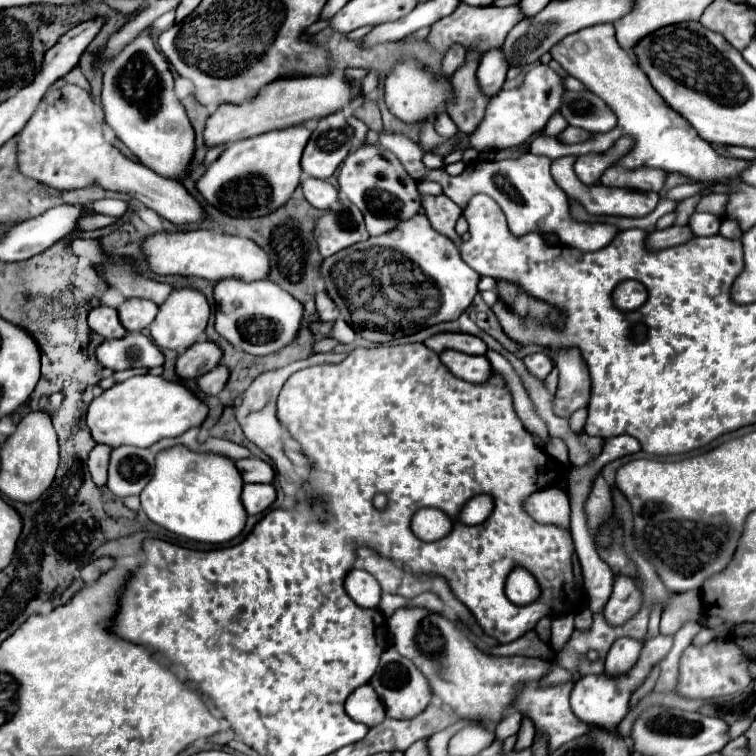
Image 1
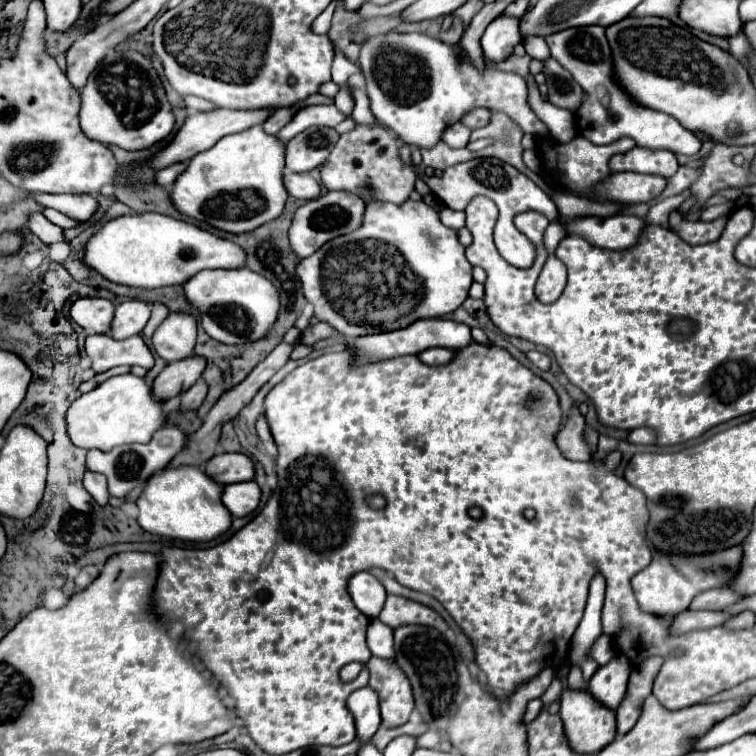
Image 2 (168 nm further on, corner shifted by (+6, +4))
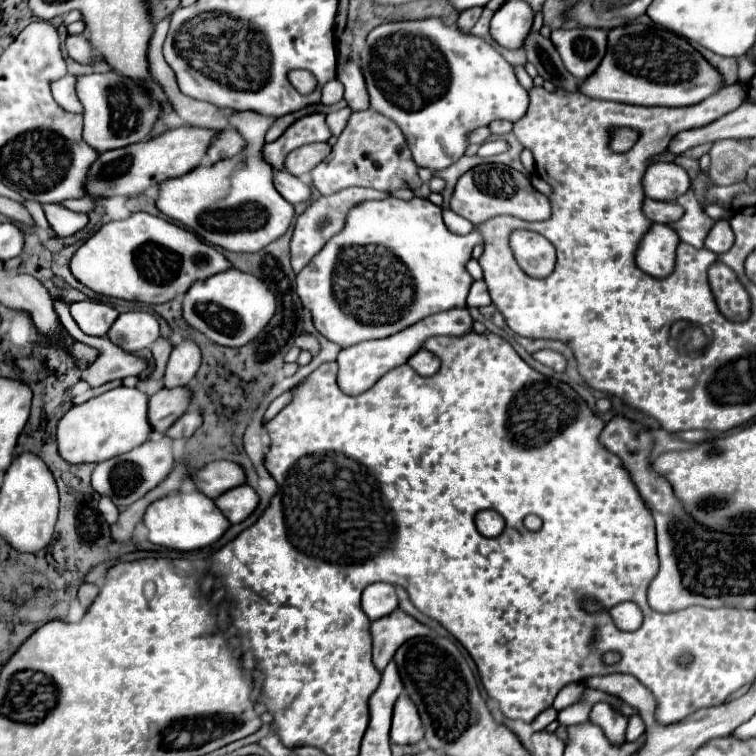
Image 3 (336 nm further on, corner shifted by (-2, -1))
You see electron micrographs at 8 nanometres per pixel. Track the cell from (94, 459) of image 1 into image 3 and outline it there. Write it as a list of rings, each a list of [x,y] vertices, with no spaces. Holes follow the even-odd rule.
[[[102,495],[102,497],[100,497],[100,503],[98,503],[98,509],[100,509],[102,517],[104,517],[110,525],[118,519],[118,507],[112,503],[112,499],[110,499],[110,497]]]

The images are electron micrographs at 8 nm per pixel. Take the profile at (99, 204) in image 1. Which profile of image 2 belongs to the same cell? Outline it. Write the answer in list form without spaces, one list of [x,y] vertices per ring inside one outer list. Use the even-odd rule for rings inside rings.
[[[34,194],[34,200],[44,206],[44,208],[54,208],[62,214],[66,214],[68,218],[76,220],[76,222],[86,222],[98,208],[98,202],[94,196],[90,194],[58,194],[58,196],[52,196],[52,194]]]

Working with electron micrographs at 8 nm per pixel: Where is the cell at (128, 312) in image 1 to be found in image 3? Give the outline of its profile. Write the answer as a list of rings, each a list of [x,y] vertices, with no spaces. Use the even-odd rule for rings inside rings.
[[[130,311],[122,313],[108,331],[108,339],[122,347],[124,351],[136,353],[144,347],[150,347],[160,335],[158,321],[148,311]]]

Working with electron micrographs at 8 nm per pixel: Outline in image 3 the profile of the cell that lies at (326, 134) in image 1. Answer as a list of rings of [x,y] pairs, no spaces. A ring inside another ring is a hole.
[[[308,143],[302,145],[298,149],[294,149],[292,153],[288,153],[286,157],[286,169],[290,169],[292,175],[302,177],[306,173],[310,173],[318,163],[322,163],[322,159],[328,157],[328,153],[332,151],[330,143]]]

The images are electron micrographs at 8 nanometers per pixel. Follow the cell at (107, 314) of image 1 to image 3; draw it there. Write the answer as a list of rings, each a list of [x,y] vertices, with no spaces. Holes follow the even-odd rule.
[[[80,301],[70,305],[70,313],[78,327],[86,335],[104,337],[106,331],[112,327],[114,319],[118,317],[118,311],[112,305],[98,303],[98,301]]]

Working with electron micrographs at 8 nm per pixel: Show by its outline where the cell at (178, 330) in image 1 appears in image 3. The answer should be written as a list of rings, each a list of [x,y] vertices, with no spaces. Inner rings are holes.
[[[192,339],[178,341],[172,347],[166,373],[164,373],[164,385],[166,387],[176,387],[176,385],[190,385],[194,379],[198,367],[202,361],[200,347]]]

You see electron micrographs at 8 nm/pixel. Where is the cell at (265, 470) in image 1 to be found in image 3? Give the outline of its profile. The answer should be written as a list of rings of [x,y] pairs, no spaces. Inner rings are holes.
[[[212,461],[206,467],[198,469],[192,481],[202,493],[216,499],[218,495],[230,491],[230,487],[246,483],[246,473],[242,465],[234,461]]]

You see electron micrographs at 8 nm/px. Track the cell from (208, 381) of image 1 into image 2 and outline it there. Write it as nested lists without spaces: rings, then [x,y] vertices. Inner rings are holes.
[[[198,380],[190,390],[182,392],[178,410],[198,410],[200,404],[204,402],[204,398],[206,398],[206,392],[208,392],[206,382],[204,380]]]

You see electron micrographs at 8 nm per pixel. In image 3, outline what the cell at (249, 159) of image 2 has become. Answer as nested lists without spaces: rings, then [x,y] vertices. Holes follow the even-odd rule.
[[[220,109],[220,113],[228,119],[230,127],[234,127],[246,139],[246,147],[238,155],[234,155],[234,159],[224,159],[224,161],[212,163],[212,165],[200,165],[186,175],[166,179],[164,183],[160,183],[160,195],[158,195],[156,207],[166,217],[180,221],[186,229],[194,231],[202,241],[206,241],[210,245],[218,245],[218,247],[224,247],[224,249],[236,251],[236,253],[256,253],[262,247],[266,247],[268,243],[272,243],[274,239],[278,239],[280,235],[284,235],[294,217],[294,205],[288,203],[286,199],[282,199],[282,195],[278,195],[278,191],[274,187],[276,171],[264,159],[264,153],[262,153],[262,149],[266,145],[264,135],[266,135],[268,127],[274,123],[274,119],[254,113],[254,111]]]

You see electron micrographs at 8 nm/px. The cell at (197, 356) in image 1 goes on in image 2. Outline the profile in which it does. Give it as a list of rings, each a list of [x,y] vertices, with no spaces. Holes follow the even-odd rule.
[[[192,356],[182,362],[166,364],[166,368],[152,382],[152,396],[158,402],[166,402],[170,398],[176,398],[180,392],[184,392],[196,384],[196,380],[204,372],[204,364],[206,362],[200,356]]]

